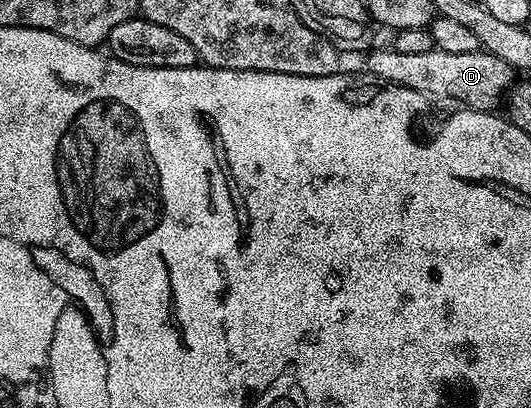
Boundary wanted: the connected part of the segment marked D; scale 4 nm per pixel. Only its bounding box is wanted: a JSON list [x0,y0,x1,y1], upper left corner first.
[367,47,514,112]

